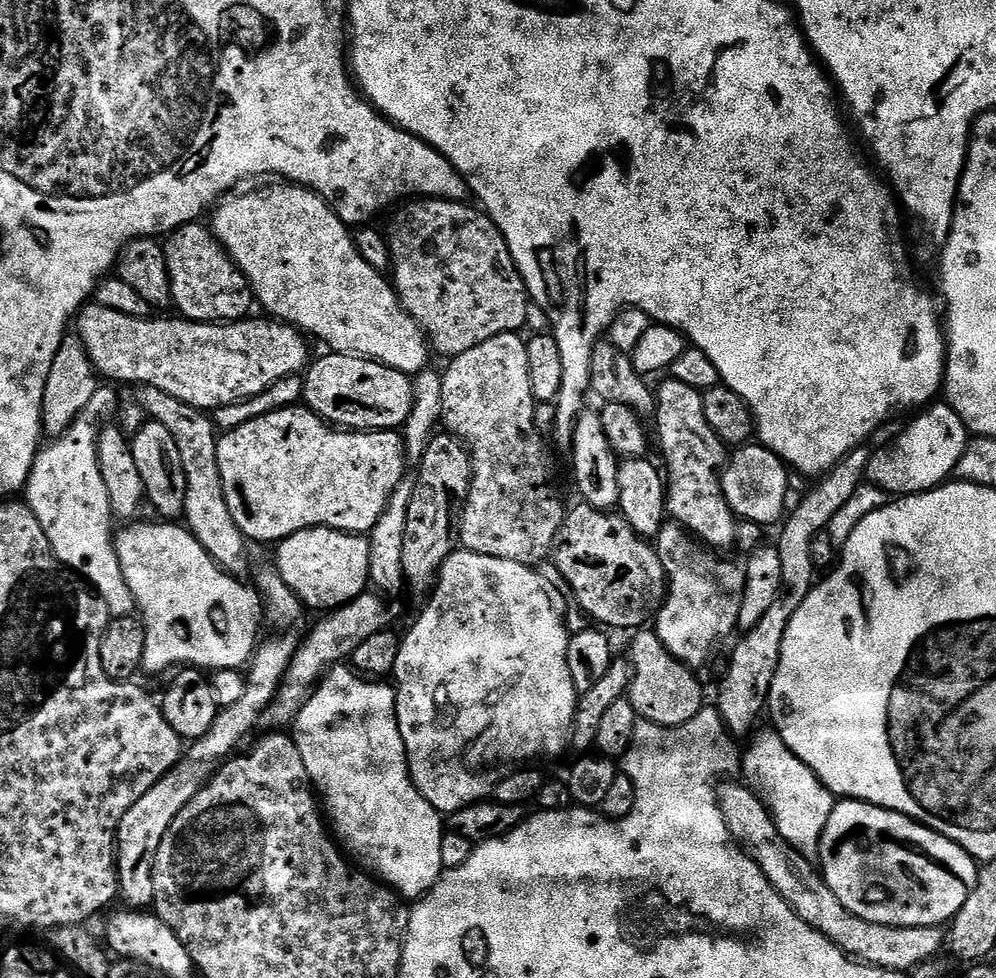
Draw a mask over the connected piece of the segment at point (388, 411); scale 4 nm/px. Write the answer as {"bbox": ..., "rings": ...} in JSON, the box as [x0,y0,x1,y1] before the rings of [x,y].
{"bbox":[302,352,414,430],"rings":[[[332,352],[327,354],[321,360],[313,359],[309,363],[306,371],[303,373],[302,379],[304,382],[304,394],[302,397],[303,403],[314,414],[318,414],[327,420],[329,425],[335,426],[341,430],[400,430],[403,429],[404,423],[410,418],[412,407],[414,406],[414,380],[407,372],[399,372],[385,364],[379,364],[376,360],[367,360],[365,356],[354,356],[347,352]]]}

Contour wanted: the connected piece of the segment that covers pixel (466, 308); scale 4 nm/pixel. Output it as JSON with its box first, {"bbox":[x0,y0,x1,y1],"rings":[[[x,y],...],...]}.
{"bbox":[386,198,530,358],"rings":[[[416,198],[408,204],[392,220],[392,229],[387,229],[386,239],[388,248],[392,252],[392,266],[390,269],[390,280],[396,290],[396,295],[400,298],[400,305],[405,308],[420,325],[421,332],[430,341],[430,348],[433,353],[441,352],[444,358],[451,358],[486,342],[486,338],[494,338],[503,332],[519,333],[520,327],[528,320],[528,308],[530,301],[528,291],[524,285],[522,274],[517,270],[514,258],[504,241],[504,235],[497,228],[494,221],[485,214],[479,207],[471,208],[468,202],[459,200],[438,200],[435,198]]]}

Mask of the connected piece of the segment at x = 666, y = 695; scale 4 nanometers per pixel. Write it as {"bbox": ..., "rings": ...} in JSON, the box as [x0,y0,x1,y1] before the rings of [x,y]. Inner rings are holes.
{"bbox":[626,630,706,728],"rings":[[[640,630],[632,640],[632,680],[628,683],[626,699],[631,702],[640,720],[649,720],[663,728],[677,728],[706,707],[704,688],[696,681],[697,673],[685,668],[662,646],[655,631]]]}

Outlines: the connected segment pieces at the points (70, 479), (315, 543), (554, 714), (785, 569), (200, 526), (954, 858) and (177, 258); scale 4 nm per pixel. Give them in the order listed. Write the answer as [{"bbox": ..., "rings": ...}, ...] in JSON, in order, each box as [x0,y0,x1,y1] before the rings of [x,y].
[{"bbox":[24,385,135,619],"rings":[[[113,385],[97,387],[87,406],[86,414],[75,420],[63,435],[55,437],[37,453],[31,476],[25,484],[24,500],[39,525],[42,526],[52,552],[68,567],[87,578],[97,590],[109,615],[116,619],[135,611],[135,600],[117,558],[112,524],[112,507],[107,497],[106,484],[98,466],[98,424],[92,415],[100,418],[119,413],[120,401]]]},{"bbox":[274,528,370,614],"rings":[[[303,528],[301,532],[296,532],[293,536],[287,536],[286,539],[279,541],[276,550],[274,566],[305,609],[317,608],[317,613],[327,614],[333,608],[351,604],[354,598],[363,596],[369,587],[370,546],[363,535],[339,532],[333,528]]]},{"bbox":[394,550,578,814],"rings":[[[457,550],[451,552],[441,566],[438,583],[427,597],[428,605],[421,610],[420,617],[412,624],[412,629],[406,634],[403,633],[394,673],[396,717],[408,755],[408,773],[416,783],[416,789],[426,798],[426,802],[430,802],[430,806],[434,806],[441,814],[451,814],[476,804],[479,800],[489,799],[502,774],[529,762],[540,762],[536,760],[542,759],[543,756],[556,756],[563,748],[569,747],[578,699],[574,681],[570,679],[570,666],[566,666],[570,632],[566,627],[565,617],[560,617],[560,612],[552,605],[547,591],[549,592],[549,589],[535,567],[522,562],[510,562],[506,558]]]},{"bbox":[714,446,870,738],"rings":[[[861,446],[850,450],[834,467],[813,483],[816,485],[797,502],[796,509],[793,512],[791,509],[783,521],[784,529],[781,530],[778,541],[782,558],[782,582],[778,586],[778,594],[774,594],[774,602],[770,602],[766,614],[762,614],[758,626],[747,629],[743,633],[744,637],[737,642],[736,649],[728,660],[728,669],[720,680],[720,697],[714,701],[725,728],[733,737],[739,738],[744,735],[747,737],[757,727],[755,724],[760,712],[762,716],[765,711],[768,691],[778,670],[788,623],[814,587],[812,543],[818,530],[827,529],[832,523],[834,514],[838,514],[838,510],[842,510],[842,506],[850,502],[850,498],[854,498],[861,484],[865,483],[870,455],[869,449],[866,449],[867,447]]]},{"bbox":[138,384,252,578],"rings":[[[149,384],[143,385],[139,392],[138,403],[145,417],[166,426],[166,430],[170,430],[174,437],[174,442],[178,442],[178,454],[182,454],[182,470],[186,474],[186,506],[183,519],[188,531],[194,534],[194,538],[198,538],[198,542],[202,542],[202,546],[225,572],[244,578],[252,564],[247,550],[250,546],[246,537],[238,530],[230,514],[230,506],[226,506],[222,474],[218,470],[218,429],[213,417],[186,402],[178,402],[178,398],[170,398],[166,390],[158,390]]]},{"bbox":[818,798,978,928],"rings":[[[847,798],[837,802],[830,814],[830,822],[822,834],[818,864],[826,886],[834,890],[834,898],[838,898],[838,902],[842,902],[850,914],[871,924],[895,928],[947,925],[956,917],[958,910],[966,906],[966,898],[970,898],[970,890],[974,890],[976,885],[978,871],[977,861],[966,849],[934,829],[900,812],[867,804],[865,800]]]},{"bbox":[163,222,254,322],"rings":[[[193,222],[184,224],[163,241],[164,257],[168,263],[168,277],[172,283],[172,304],[179,315],[185,320],[197,322],[235,322],[245,319],[248,312],[254,308],[252,287],[240,268],[228,257],[228,253],[220,245],[220,241],[212,235],[211,227],[203,223]]]}]

